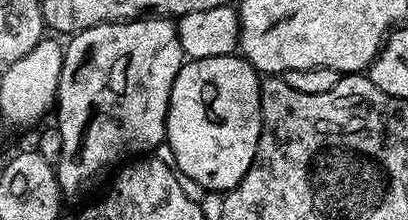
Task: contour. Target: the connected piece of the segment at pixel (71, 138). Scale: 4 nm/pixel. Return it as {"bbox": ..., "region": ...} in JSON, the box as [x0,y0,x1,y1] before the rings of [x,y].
{"bbox":[54,16,186,198],"region":[[[141,16],[139,20],[119,24],[90,26],[90,30],[77,32],[67,41],[54,105],[54,126],[61,134],[61,154],[54,167],[60,191],[65,197],[70,198],[79,188],[86,187],[88,179],[98,175],[103,168],[119,165],[125,158],[137,154],[151,153],[165,143],[170,90],[184,63],[186,57],[176,20],[166,16]]]}

